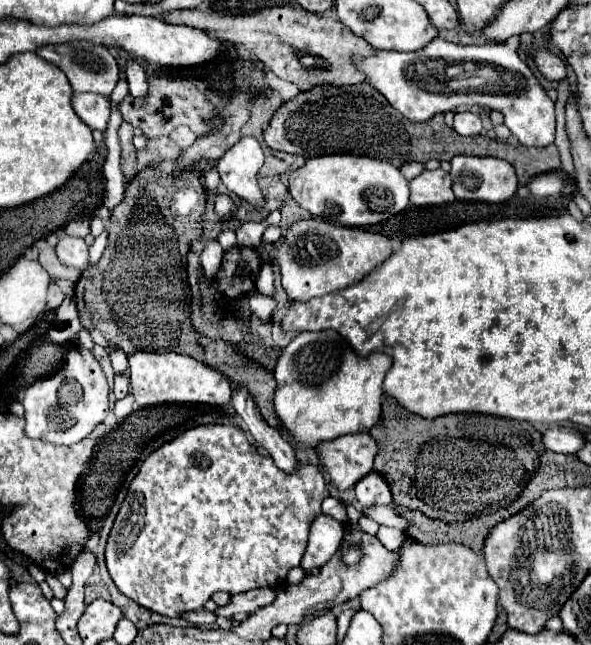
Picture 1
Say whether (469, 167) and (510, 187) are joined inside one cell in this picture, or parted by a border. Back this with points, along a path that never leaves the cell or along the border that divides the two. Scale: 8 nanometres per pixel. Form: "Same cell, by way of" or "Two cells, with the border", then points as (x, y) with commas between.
Same cell, by way of (489, 175)

